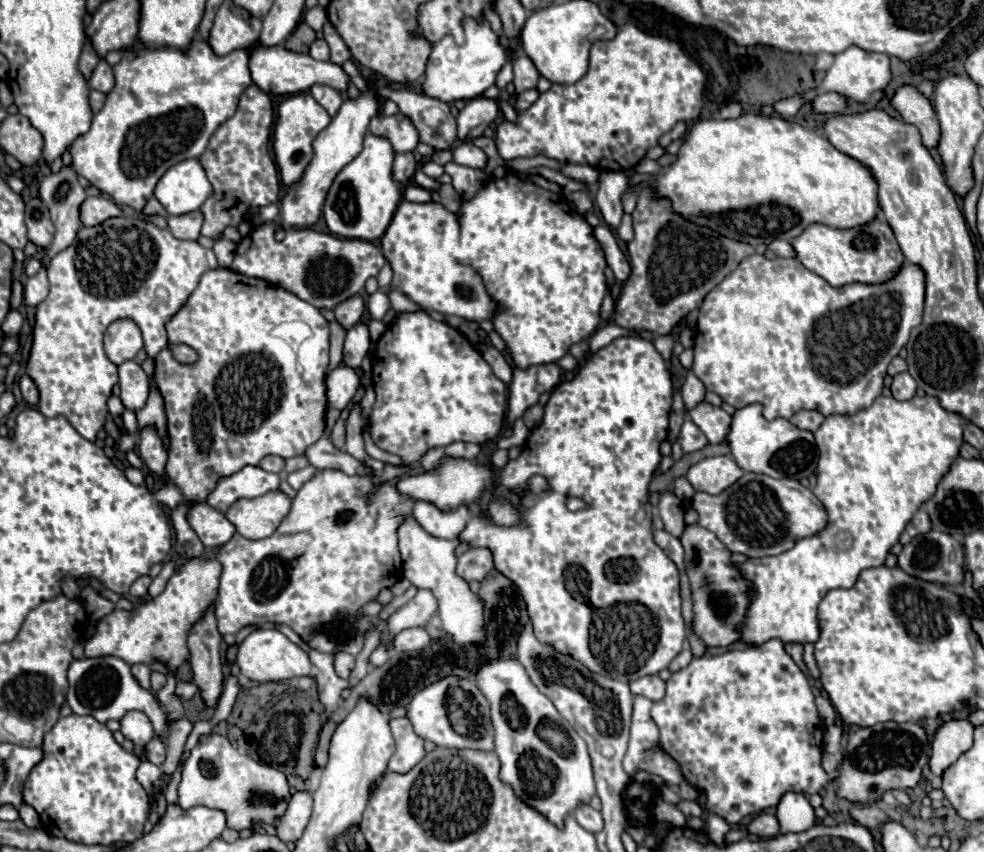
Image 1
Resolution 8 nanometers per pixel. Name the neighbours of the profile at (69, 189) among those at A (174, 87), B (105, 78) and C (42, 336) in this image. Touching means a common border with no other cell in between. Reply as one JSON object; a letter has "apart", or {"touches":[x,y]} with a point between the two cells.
{"A":{"touches":[75,169]},"B":"apart","C":{"touches":[75,237]}}

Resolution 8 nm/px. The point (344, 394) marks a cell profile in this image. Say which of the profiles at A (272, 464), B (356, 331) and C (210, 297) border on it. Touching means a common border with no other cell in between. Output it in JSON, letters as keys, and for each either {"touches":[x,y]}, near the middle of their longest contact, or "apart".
{"A":"apart","B":{"touches":[349,366]},"C":{"touches":[326,393]}}

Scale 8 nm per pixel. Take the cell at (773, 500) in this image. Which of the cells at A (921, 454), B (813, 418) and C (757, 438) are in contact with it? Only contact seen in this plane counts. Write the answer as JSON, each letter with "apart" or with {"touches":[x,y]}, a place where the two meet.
{"A":{"touches":[802,537]},"B":"apart","C":{"touches":[774,477]}}

